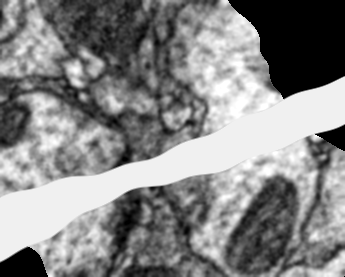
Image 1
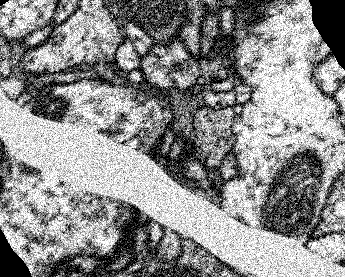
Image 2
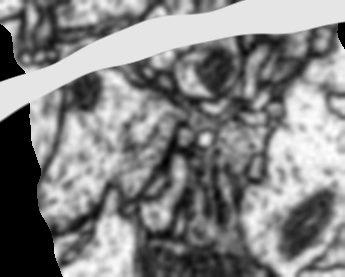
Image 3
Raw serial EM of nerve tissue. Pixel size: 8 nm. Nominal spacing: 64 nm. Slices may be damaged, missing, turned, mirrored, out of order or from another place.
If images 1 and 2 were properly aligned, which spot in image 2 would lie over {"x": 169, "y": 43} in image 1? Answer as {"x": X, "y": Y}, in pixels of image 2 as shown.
{"x": 216, "y": 34}

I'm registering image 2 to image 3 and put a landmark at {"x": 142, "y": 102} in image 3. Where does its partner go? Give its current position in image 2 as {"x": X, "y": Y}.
{"x": 123, "y": 103}

